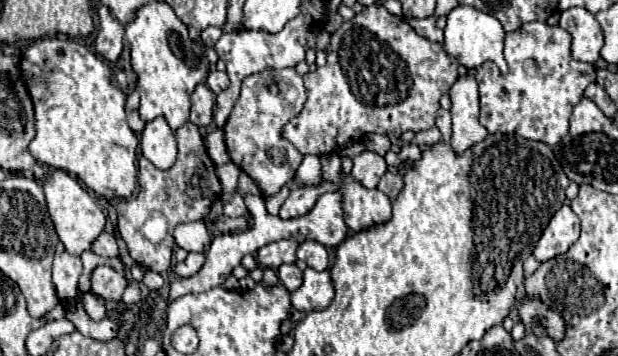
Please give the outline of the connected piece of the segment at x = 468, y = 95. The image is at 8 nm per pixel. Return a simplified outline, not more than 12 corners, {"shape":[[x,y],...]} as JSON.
{"shape":[[475,68],[449,90],[457,154],[487,138]]}

